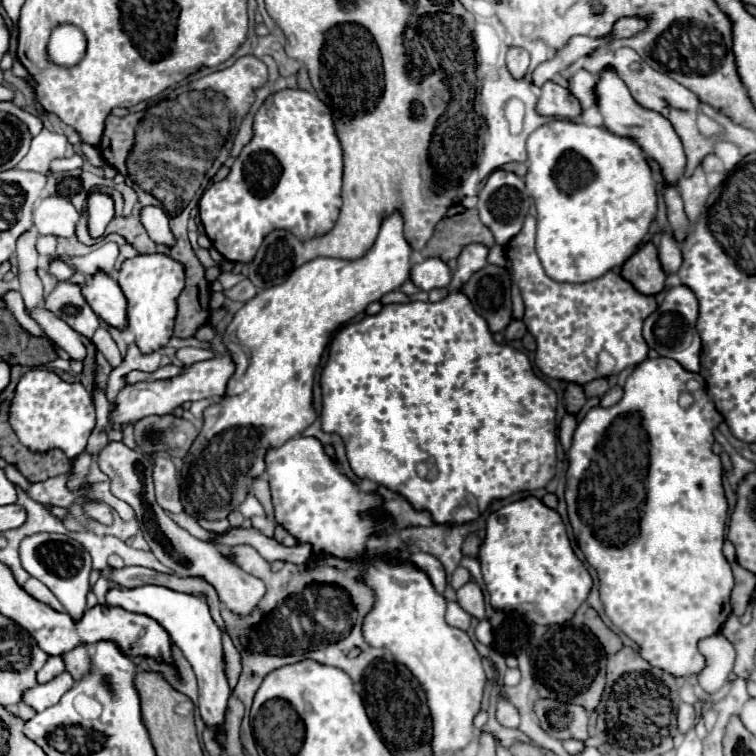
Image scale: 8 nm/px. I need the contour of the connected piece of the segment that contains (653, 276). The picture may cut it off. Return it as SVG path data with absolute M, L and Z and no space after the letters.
M653 242L641 246L623 266L623 278L633 282L641 294L659 294L665 288L665 270L659 264Z

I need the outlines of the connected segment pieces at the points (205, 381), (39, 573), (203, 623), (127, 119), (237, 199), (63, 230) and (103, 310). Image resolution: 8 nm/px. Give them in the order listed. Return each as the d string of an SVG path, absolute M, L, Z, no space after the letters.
M231 354L225 356L215 356L211 360L203 360L203 362L195 362L191 366L187 366L183 370L183 374L169 378L169 380L145 380L145 382L137 382L137 384L129 384L119 392L117 398L117 406L113 410L113 422L115 428L125 428L131 422L137 422L145 416L165 416L171 414L177 406L185 404L185 402L195 402L195 400L211 400L215 403L213 396L219 396L222 399L227 390L227 382L235 372L235 362L231 358Z
M33 534L21 542L19 548L23 568L37 580L45 582L49 590L61 600L67 614L73 618L81 618L85 612L85 596L89 592L89 572L91 572L91 556L89 552L69 536L63 534Z
M145 584L137 588L123 588L123 586L113 586L107 590L105 600L109 606L121 606L129 612L145 614L153 620L157 620L171 636L173 644L177 644L183 652L183 656L189 660L197 684L199 684L199 712L201 720L205 726L215 730L215 740L219 746L225 746L225 712L227 712L227 700L231 696L231 688L227 684L225 676L225 662L223 662L223 646L221 646L221 630L211 618L207 602L197 596L197 594L183 594L175 592L165 586L155 586L155 584Z
M109 114L105 120L105 134L101 138L101 154L117 172L127 174L125 158L129 154L129 144L133 144L133 126L137 126L137 114L127 114L123 118Z
M279 90L271 94L257 110L253 120L253 138L241 150L225 180L211 184L199 200L199 216L213 246L231 262L249 262L263 238L277 228L285 228L301 240L325 234L333 228L341 208L343 152L335 134L329 108L317 94L305 90Z
M59 194L45 196L33 210L33 222L39 234L53 234L65 238L73 236L77 220L79 212L75 210L73 202Z
M99 272L91 284L83 286L83 296L93 312L109 326L119 330L127 326L127 298L113 278Z

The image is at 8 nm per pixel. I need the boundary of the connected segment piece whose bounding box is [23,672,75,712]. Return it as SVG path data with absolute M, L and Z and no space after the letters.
M61 672L61 674L59 674L57 678L53 678L51 682L47 682L47 684L37 684L35 688L27 690L23 702L29 704L33 710L41 712L41 710L45 710L45 708L49 708L49 706L55 706L55 704L61 700L61 696L73 686L73 682L75 682L75 680L71 678L69 672Z

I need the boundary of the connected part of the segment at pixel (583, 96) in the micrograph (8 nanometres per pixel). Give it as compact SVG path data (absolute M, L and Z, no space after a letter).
M583 68L569 76L569 90L571 90L571 94L575 94L579 98L583 108L589 108L595 104L595 94L593 94L595 82L597 82L597 76Z

